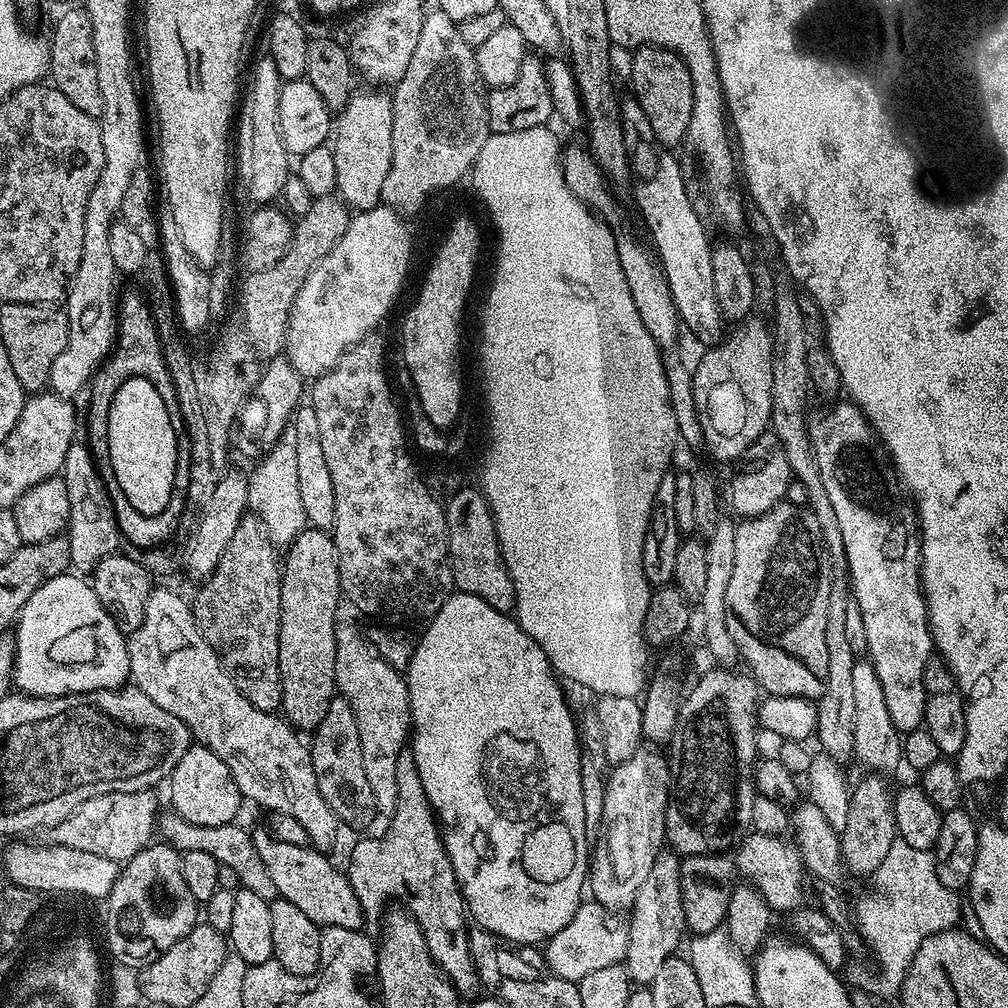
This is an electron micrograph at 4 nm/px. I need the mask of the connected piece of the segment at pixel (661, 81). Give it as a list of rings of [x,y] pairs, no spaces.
[[[648,44],[635,49],[632,56],[632,88],[646,118],[650,118],[650,130],[665,148],[672,150],[688,137],[690,118],[693,117],[693,86],[690,70],[677,52]]]

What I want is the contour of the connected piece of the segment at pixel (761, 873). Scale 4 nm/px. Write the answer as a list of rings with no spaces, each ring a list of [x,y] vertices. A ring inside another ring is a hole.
[[[749,831],[749,836],[744,841],[739,841],[734,852],[734,863],[737,873],[753,888],[757,888],[766,898],[766,902],[773,913],[791,914],[801,907],[804,896],[804,876],[806,869],[804,860],[800,856],[800,850],[791,839],[783,835],[772,836],[769,832]],[[788,839],[788,840],[784,840]],[[744,875],[744,876],[743,876]]]

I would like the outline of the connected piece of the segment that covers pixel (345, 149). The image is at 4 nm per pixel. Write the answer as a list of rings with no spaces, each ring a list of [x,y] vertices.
[[[364,86],[361,92],[360,89],[353,91],[348,104],[339,109],[335,117],[334,135],[330,140],[338,173],[335,195],[353,213],[381,207],[382,182],[386,182],[386,174],[390,174],[393,122],[391,95],[376,86]]]

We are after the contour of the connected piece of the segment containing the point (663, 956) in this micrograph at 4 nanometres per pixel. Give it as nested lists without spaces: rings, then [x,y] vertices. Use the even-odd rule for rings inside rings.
[[[662,850],[658,858],[654,858],[654,866],[650,866],[650,871],[642,881],[642,886],[638,890],[638,898],[634,898],[630,915],[632,920],[627,921],[628,925],[628,945],[624,955],[624,967],[628,970],[628,976],[632,979],[633,985],[648,986],[657,976],[658,970],[671,956],[677,955],[680,939],[686,936],[684,926],[684,911],[682,910],[682,878],[680,877],[681,857],[671,850]]]

